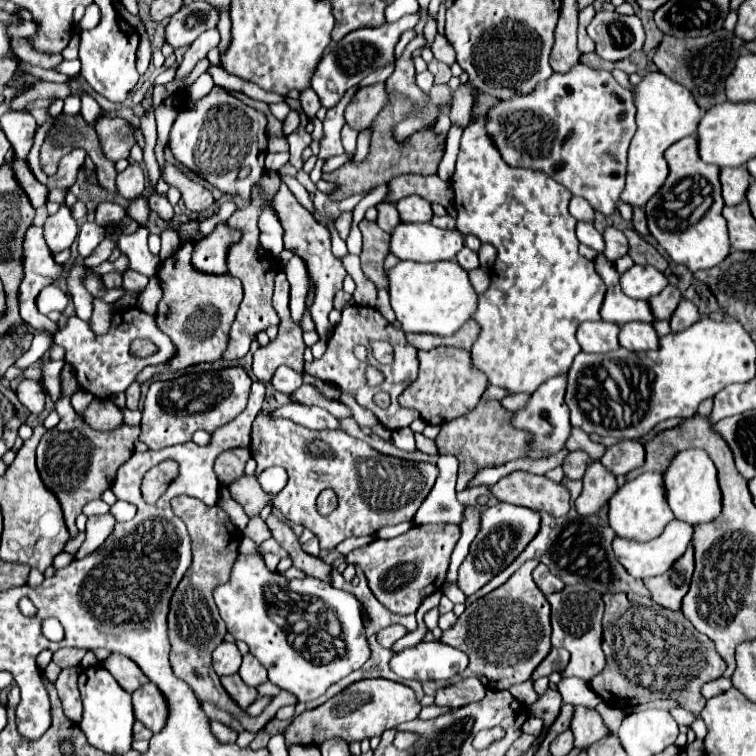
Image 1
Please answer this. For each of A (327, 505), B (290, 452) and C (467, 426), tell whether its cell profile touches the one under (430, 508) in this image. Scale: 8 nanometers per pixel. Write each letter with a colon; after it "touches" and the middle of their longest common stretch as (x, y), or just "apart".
A: apart
B: touches (429, 492)
C: touches (457, 469)

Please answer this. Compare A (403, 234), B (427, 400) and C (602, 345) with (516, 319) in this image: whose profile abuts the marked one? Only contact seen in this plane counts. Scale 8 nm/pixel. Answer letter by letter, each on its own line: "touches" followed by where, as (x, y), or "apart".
A: touches (460, 231)
B: touches (476, 369)
C: touches (577, 328)

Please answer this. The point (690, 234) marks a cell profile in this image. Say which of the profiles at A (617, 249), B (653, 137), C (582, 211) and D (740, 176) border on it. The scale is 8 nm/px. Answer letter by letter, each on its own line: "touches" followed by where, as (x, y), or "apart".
A: apart
B: touches (667, 165)
C: apart
D: touches (720, 187)

